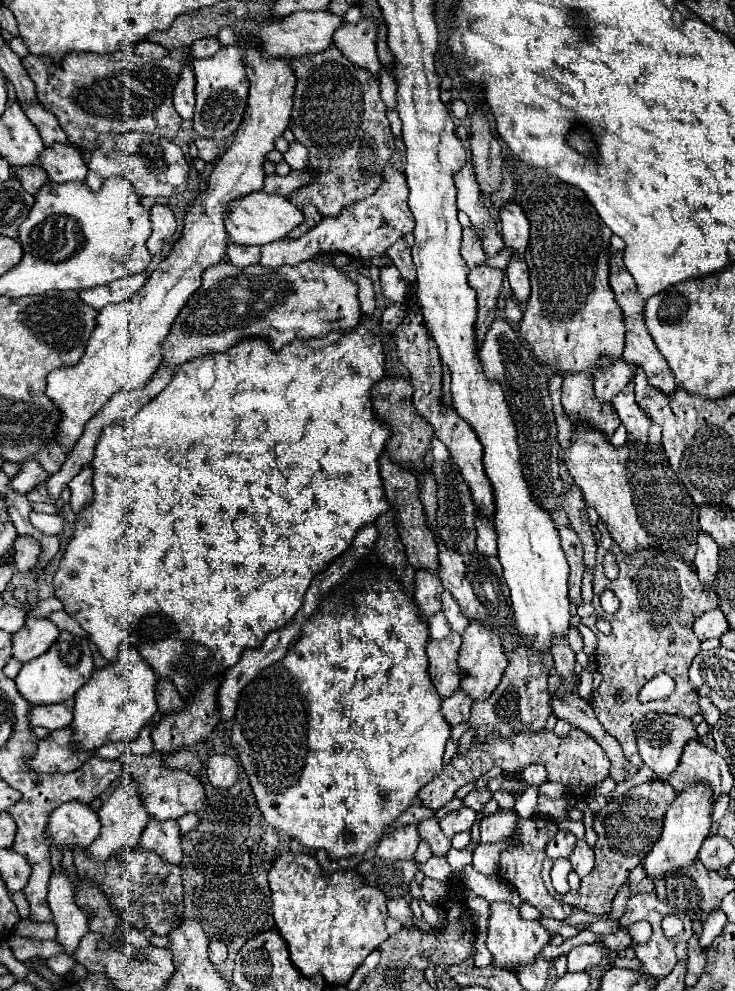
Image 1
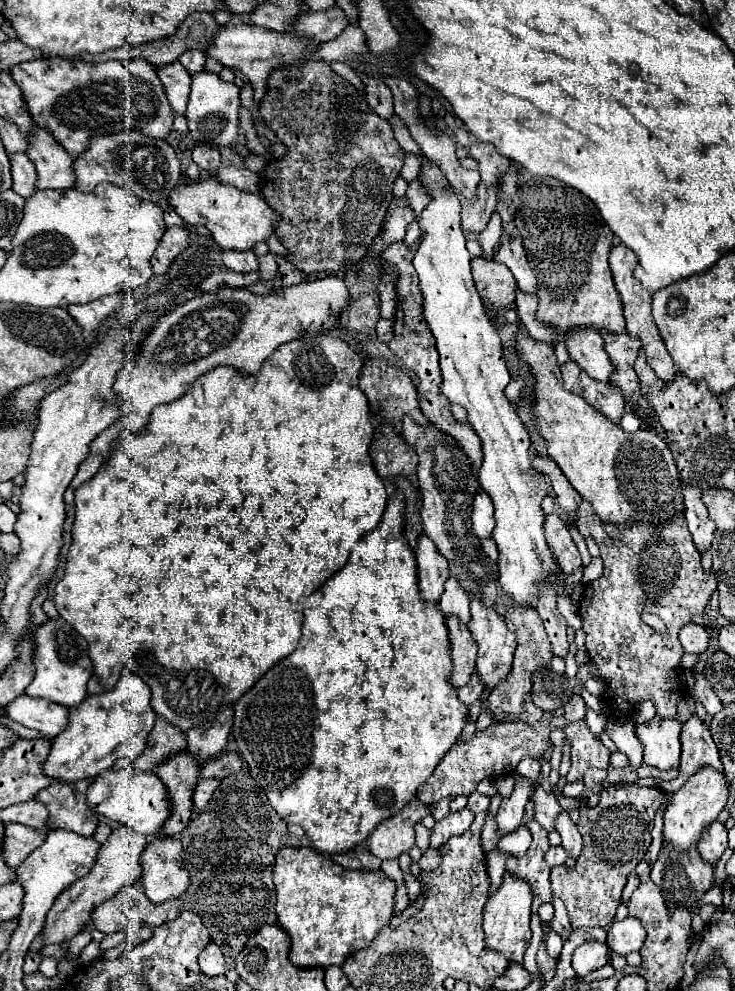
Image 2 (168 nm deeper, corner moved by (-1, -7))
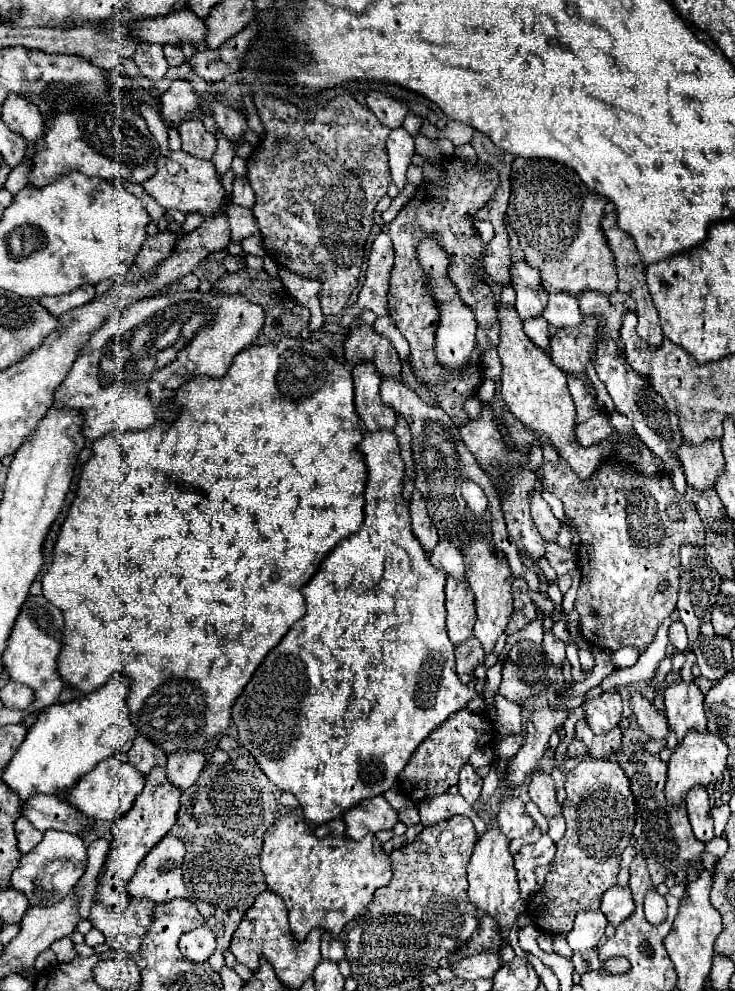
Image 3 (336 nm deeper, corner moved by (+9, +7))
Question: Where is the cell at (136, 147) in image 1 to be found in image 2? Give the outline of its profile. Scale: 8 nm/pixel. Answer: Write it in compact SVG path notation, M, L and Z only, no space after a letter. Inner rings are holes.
M134 130L124 132L124 134L106 134L106 136L90 138L88 148L74 160L72 168L76 174L74 188L80 192L90 192L94 190L96 184L110 182L154 204L166 202L170 190L178 186L180 176L182 176L180 160L176 158L174 148L166 140L148 138Z

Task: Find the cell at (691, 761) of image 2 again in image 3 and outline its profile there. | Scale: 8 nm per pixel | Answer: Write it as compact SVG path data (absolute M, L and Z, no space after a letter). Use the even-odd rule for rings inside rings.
M676 682L670 684L664 692L664 706L666 706L666 718L668 726L674 730L678 742L690 732L706 732L706 714L704 714L704 694L698 690L698 686Z

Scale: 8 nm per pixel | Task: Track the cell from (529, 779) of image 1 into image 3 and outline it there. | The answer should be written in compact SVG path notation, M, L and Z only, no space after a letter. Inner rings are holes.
M508 736L506 740L502 740L500 742L500 746L498 746L498 758L512 758L518 750L520 750L520 744L524 742L524 738L522 736Z

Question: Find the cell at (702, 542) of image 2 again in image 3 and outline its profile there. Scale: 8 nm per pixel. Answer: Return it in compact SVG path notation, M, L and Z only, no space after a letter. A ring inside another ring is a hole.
M600 340L598 342L598 350L596 350L596 358L594 358L594 368L598 372L598 378L606 384L608 394L614 400L614 408L632 420L634 430L644 440L644 444L648 444L648 448L656 456L662 458L664 470L670 474L672 484L676 486L676 492L680 496L684 496L686 488L688 488L688 482L686 482L682 464L678 462L678 456L676 456L676 448L680 446L680 440L682 440L682 434L678 430L678 416L674 412L668 412L664 400L648 386L648 382L642 376L638 376L628 366L626 356L618 354L616 350L618 350L618 346L612 340Z

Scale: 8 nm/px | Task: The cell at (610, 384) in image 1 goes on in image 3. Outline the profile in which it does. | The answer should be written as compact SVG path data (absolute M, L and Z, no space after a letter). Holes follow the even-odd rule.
M566 292L560 294L550 294L548 304L542 312L542 316L548 320L550 326L554 328L576 328L580 326L584 314L578 308L578 298Z

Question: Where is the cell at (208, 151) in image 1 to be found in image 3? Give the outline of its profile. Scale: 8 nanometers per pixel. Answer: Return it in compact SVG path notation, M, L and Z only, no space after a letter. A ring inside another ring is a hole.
M184 120L178 126L178 134L182 140L184 152L204 158L204 160L210 160L214 156L216 138L210 132L206 132L206 128L200 120Z

